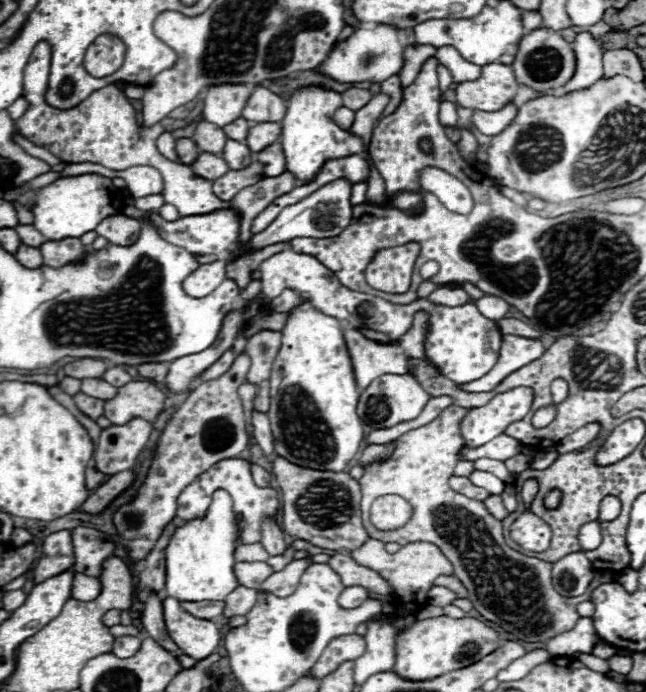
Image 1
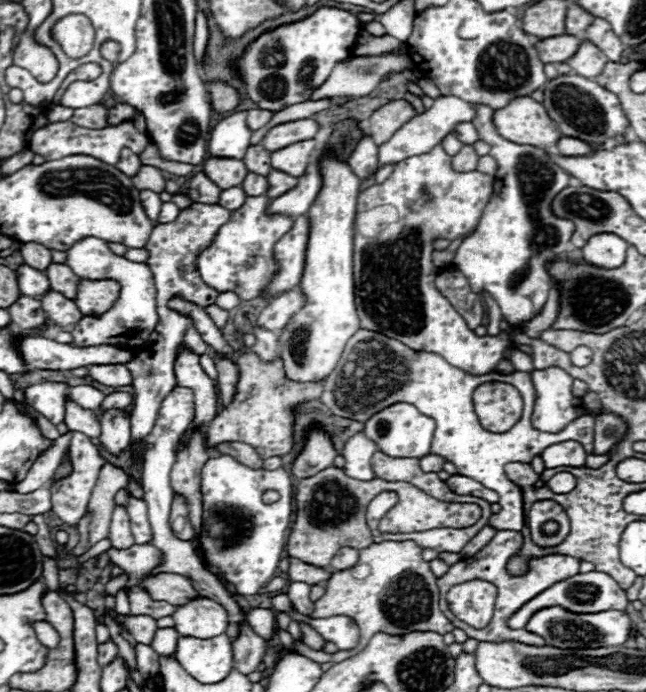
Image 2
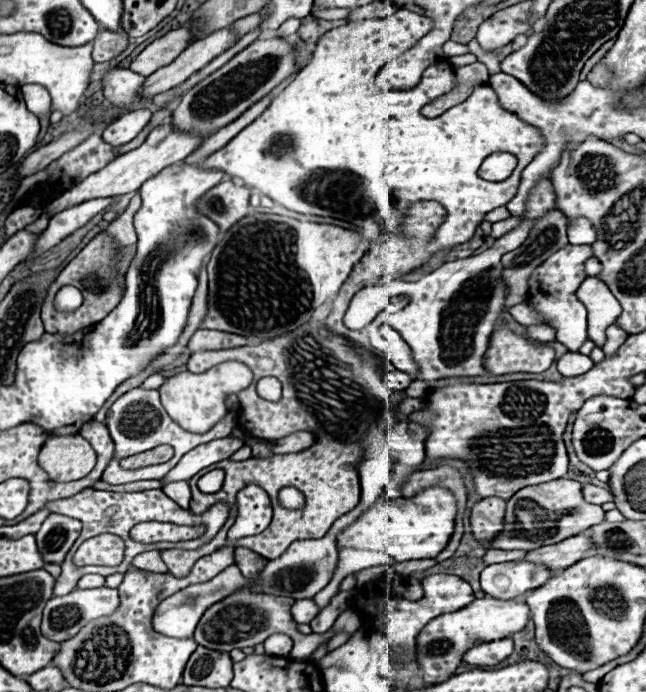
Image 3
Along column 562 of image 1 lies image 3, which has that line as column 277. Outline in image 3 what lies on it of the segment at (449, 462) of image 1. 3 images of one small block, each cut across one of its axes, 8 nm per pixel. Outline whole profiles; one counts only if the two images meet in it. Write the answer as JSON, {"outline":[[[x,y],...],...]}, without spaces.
{"outline":[[[240,590],[240,592],[224,598],[220,604],[214,604],[212,608],[208,608],[208,612],[204,612],[202,620],[196,626],[194,640],[204,648],[218,650],[218,652],[230,652],[234,648],[256,646],[256,644],[264,642],[270,634],[282,632],[294,640],[294,660],[308,660],[324,640],[330,640],[338,632],[352,636],[362,626],[360,614],[355,610],[347,610],[337,618],[333,627],[326,633],[300,634],[290,616],[292,602],[294,602],[292,598],[284,598],[284,596],[252,594],[250,590]]]}

